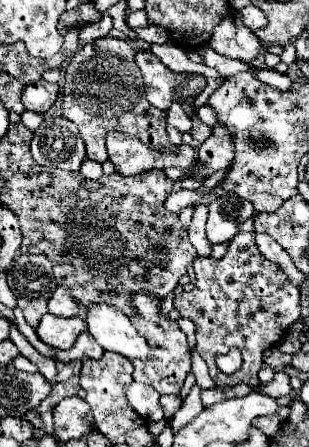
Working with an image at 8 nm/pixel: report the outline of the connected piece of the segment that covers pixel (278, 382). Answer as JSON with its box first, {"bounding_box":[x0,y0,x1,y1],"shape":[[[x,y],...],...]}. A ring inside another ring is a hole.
{"bounding_box":[256,371,292,397],"shape":[[[276,371],[274,379],[268,383],[268,385],[258,385],[256,391],[260,393],[266,393],[270,397],[288,397],[292,393],[292,387],[290,387],[290,377],[284,373],[284,371]]]}

